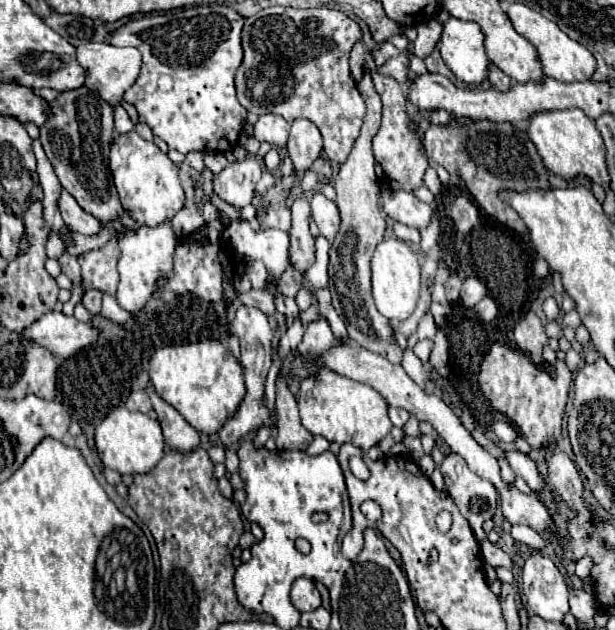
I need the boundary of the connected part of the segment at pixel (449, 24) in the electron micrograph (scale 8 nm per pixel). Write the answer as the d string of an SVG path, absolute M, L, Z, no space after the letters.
M449 17L443 23L441 57L453 75L463 83L481 83L487 77L487 53L477 23Z

